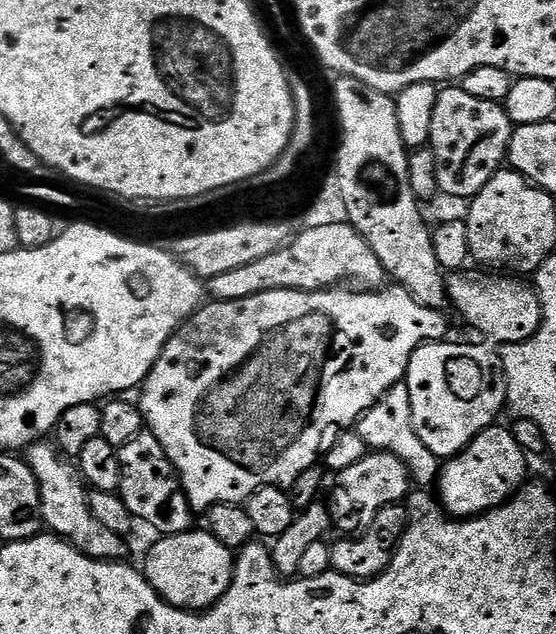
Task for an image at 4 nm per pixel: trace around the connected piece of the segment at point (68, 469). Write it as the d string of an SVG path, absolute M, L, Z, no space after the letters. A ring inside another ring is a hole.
M37 443L29 445L26 450L28 466L34 471L34 479L40 484L42 499L42 515L45 526L57 537L64 538L68 544L82 551L87 557L97 559L124 559L128 553L128 541L114 535L110 527L98 523L94 519L94 511L90 511L88 502L89 490L80 475L80 470L69 458L60 452L52 443ZM49 444L49 445L48 445Z

